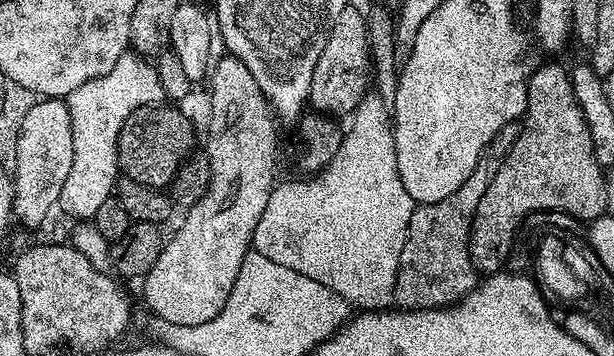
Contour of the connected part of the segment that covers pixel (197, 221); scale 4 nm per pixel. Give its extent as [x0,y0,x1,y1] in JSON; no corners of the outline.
[142,54,278,326]

